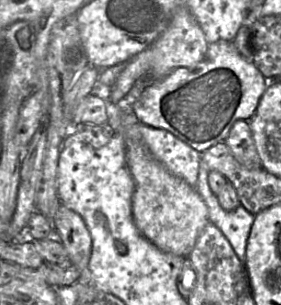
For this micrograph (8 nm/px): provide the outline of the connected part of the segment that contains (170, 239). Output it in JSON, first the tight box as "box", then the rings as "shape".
{"box":[107,100,210,258],"shape":[[[108,100],[107,112],[108,123],[124,138],[126,164],[135,182],[132,214],[137,229],[160,250],[188,258],[197,239],[210,222],[205,202],[196,187],[173,174],[152,155],[141,138],[137,125],[134,125],[140,121],[132,108]]]}

